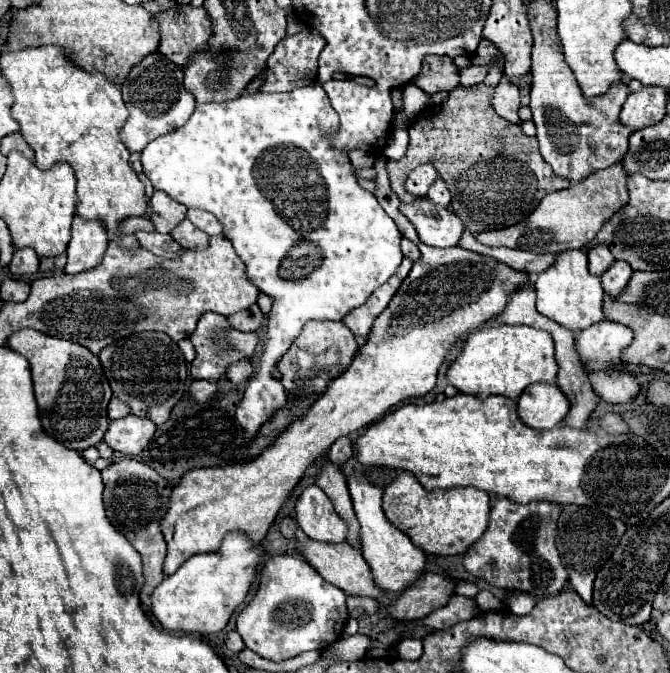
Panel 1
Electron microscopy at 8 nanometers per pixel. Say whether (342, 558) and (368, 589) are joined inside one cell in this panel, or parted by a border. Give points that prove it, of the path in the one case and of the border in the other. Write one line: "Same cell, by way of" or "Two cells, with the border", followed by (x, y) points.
Same cell, by way of (353, 574)

